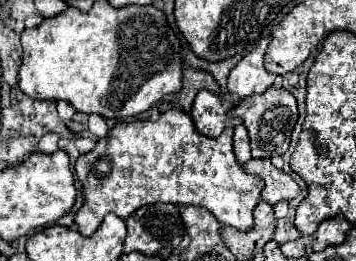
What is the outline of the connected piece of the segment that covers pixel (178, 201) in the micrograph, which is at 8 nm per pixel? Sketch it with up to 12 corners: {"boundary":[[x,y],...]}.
{"boundary":[[181,109],[117,123],[75,161],[89,237],[107,213],[199,205],[253,227],[263,181]]}

